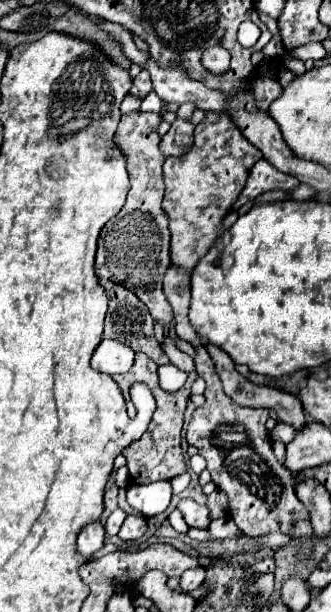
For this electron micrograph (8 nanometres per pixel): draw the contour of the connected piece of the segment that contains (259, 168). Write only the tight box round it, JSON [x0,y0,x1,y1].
[233,158,299,210]

